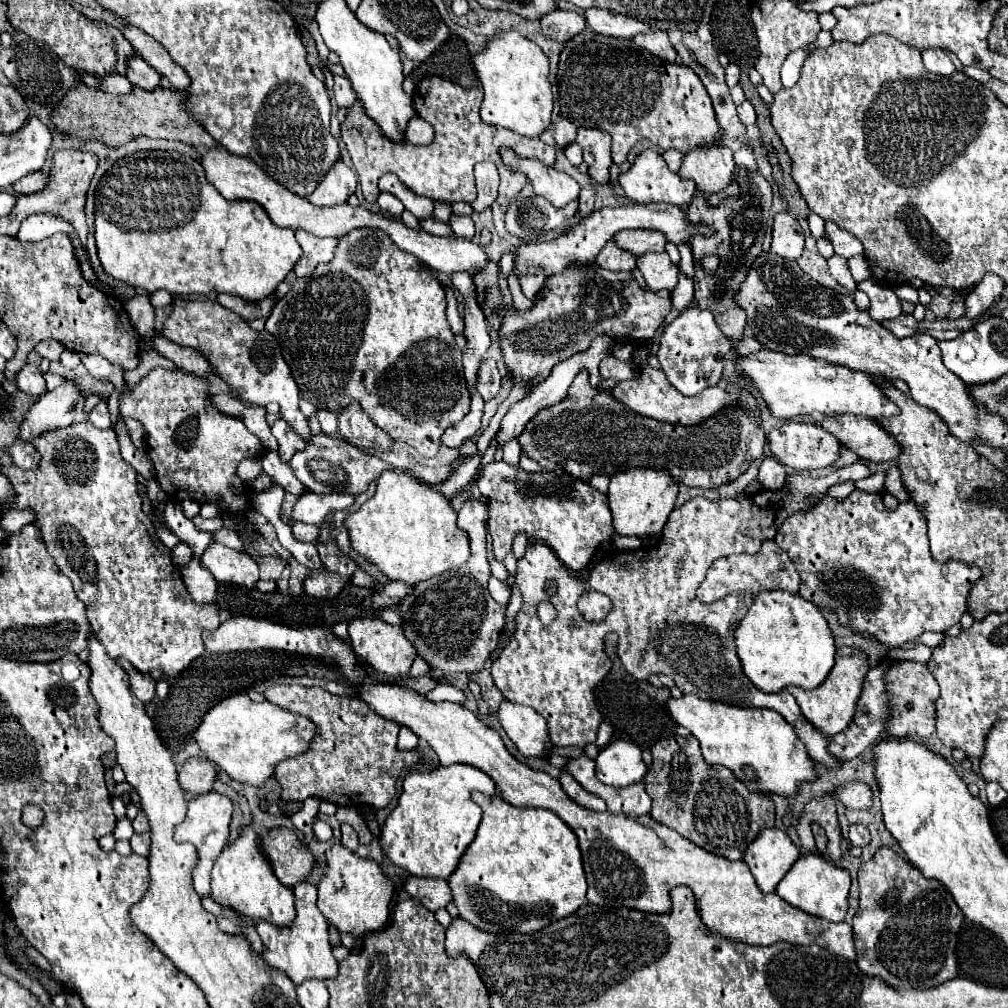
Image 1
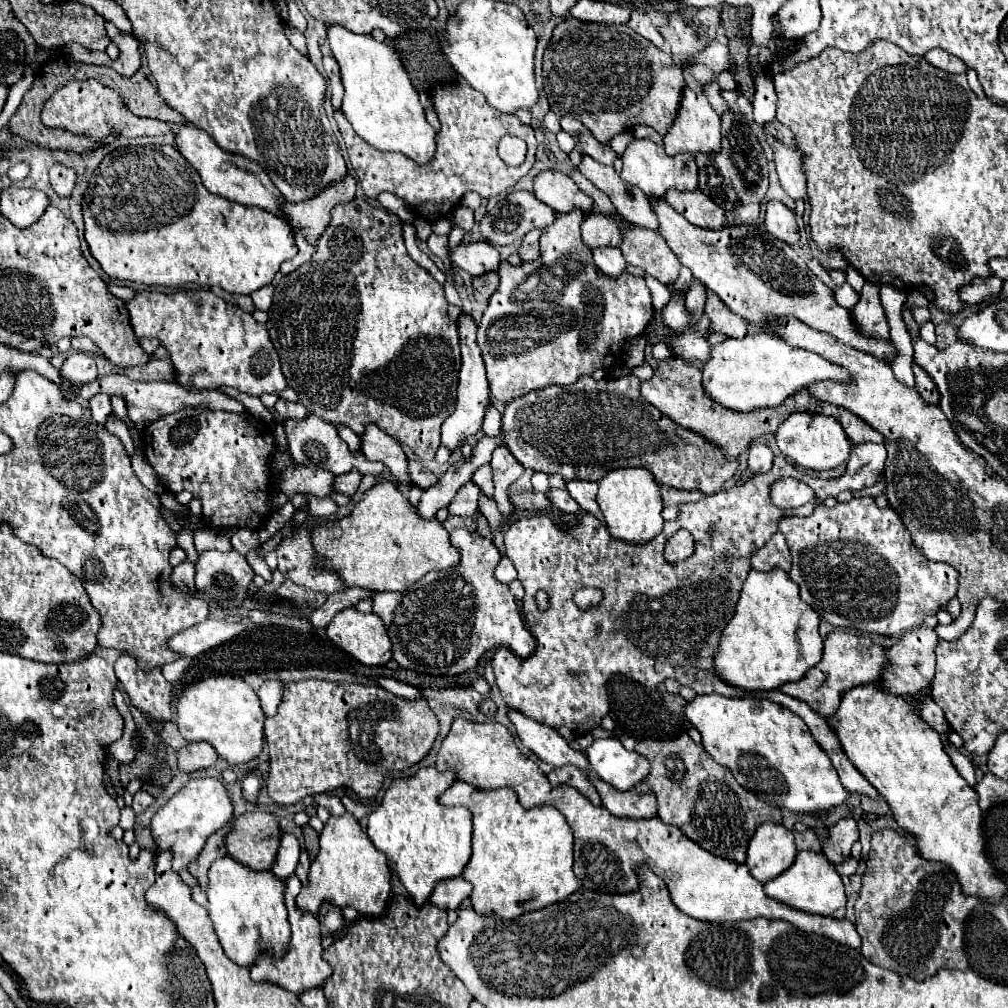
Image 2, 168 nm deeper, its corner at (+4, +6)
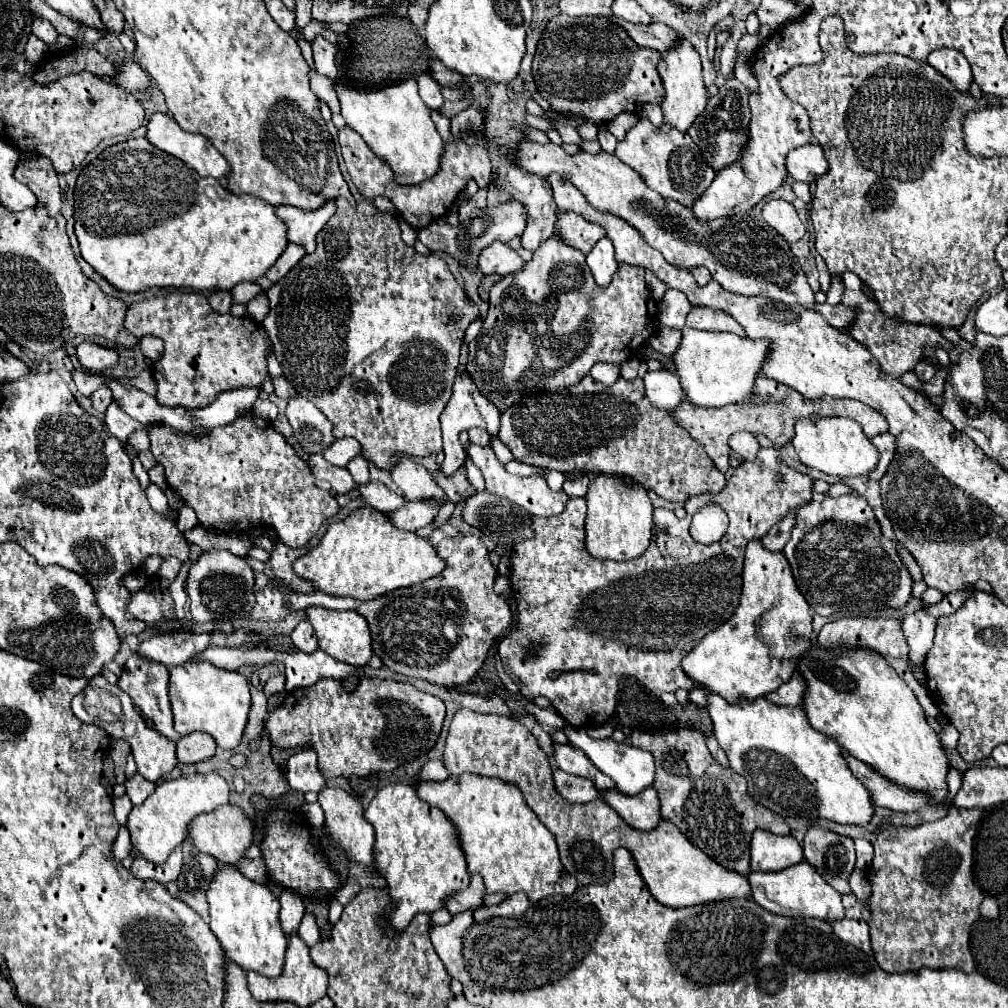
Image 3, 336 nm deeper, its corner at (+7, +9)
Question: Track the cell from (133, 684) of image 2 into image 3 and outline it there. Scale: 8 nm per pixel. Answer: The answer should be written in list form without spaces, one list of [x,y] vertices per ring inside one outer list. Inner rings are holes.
[[[135,652],[123,666],[123,672],[119,676],[119,688],[127,692],[133,700],[133,704],[141,710],[141,714],[153,724],[155,730],[159,730],[163,736],[169,740],[177,742],[181,736],[173,728],[173,714],[171,714],[171,704],[167,698],[167,682],[169,682],[169,668],[159,666],[159,662],[147,662],[147,658],[139,658]]]

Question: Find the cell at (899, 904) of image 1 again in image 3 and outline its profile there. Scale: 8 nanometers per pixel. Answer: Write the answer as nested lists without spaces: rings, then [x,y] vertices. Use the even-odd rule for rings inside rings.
[[[951,806],[945,818],[915,828],[887,826],[873,842],[875,858],[867,868],[871,882],[869,930],[875,960],[885,972],[915,972],[921,968],[959,968],[973,972],[975,962],[969,952],[971,924],[979,918],[979,904],[985,898],[973,880],[973,836],[981,810],[959,810]]]

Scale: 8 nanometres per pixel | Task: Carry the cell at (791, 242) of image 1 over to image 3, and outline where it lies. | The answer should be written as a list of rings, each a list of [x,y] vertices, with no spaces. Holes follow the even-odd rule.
[[[769,200],[763,206],[763,218],[769,226],[773,226],[789,244],[797,242],[803,234],[805,228],[793,208],[793,204],[785,200]]]

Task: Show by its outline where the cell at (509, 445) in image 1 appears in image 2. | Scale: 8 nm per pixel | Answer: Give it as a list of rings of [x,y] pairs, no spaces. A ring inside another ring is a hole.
[[[502,445],[494,449],[490,465],[494,469],[494,487],[496,487],[494,499],[498,503],[500,513],[504,513],[506,517],[510,517],[512,505],[510,505],[510,501],[506,501],[508,499],[506,491],[508,491],[510,483],[516,481],[524,473],[524,467],[518,465],[518,461],[514,461],[512,453],[508,451],[508,447],[502,447]]]

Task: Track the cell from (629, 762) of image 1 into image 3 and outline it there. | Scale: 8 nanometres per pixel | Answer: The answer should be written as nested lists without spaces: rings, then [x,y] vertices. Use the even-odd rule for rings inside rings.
[[[565,726],[563,732],[569,738],[569,744],[583,750],[585,756],[603,772],[607,774],[613,782],[615,788],[623,794],[639,794],[643,788],[653,784],[653,776],[655,776],[655,766],[653,766],[653,756],[647,750],[635,748],[631,744],[619,744],[613,738],[605,738],[605,740],[595,740],[591,736],[587,736],[587,732],[583,728],[573,728],[573,726]]]

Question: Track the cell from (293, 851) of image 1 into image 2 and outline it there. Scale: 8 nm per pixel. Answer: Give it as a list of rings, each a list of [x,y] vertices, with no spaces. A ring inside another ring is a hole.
[[[242,813],[232,819],[232,827],[226,833],[224,845],[232,859],[238,863],[268,871],[276,859],[280,847],[278,819],[270,813]]]

